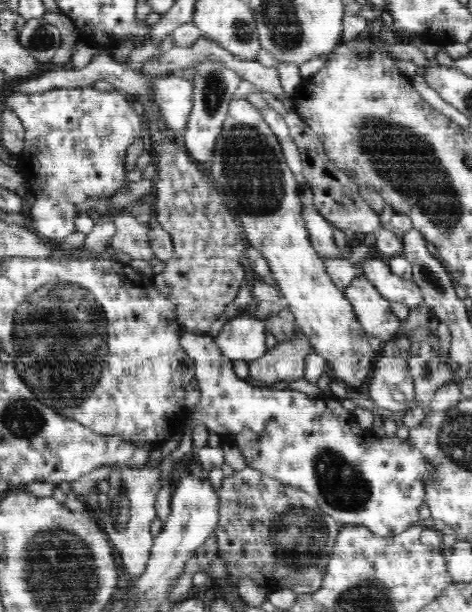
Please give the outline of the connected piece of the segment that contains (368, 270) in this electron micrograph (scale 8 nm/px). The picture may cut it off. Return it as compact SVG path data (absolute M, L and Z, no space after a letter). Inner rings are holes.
M382 258L363 260L364 277L366 277L377 288L383 298L391 302L401 302L410 310L423 304L424 298L421 289L415 282L402 280L393 274L389 264L385 264Z

